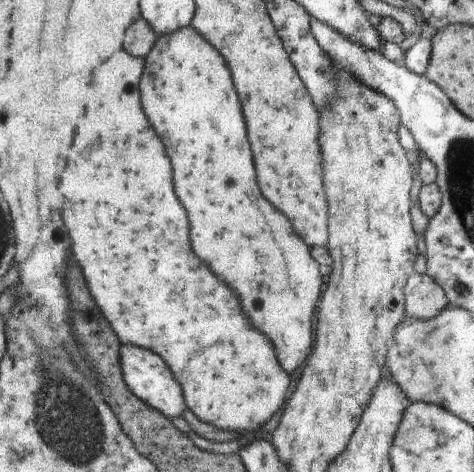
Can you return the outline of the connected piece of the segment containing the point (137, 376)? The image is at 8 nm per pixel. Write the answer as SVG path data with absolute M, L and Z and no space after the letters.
M125 343L121 348L121 355L123 356L123 371L128 386L142 400L162 411L167 417L178 418L178 416L182 416L184 418L183 414L188 408L185 391L164 357L152 349L128 343Z

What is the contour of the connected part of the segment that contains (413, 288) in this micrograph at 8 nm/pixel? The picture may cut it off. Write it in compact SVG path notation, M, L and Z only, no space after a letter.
M412 273L407 278L403 293L405 313L410 318L431 319L450 305L442 287L426 273Z

